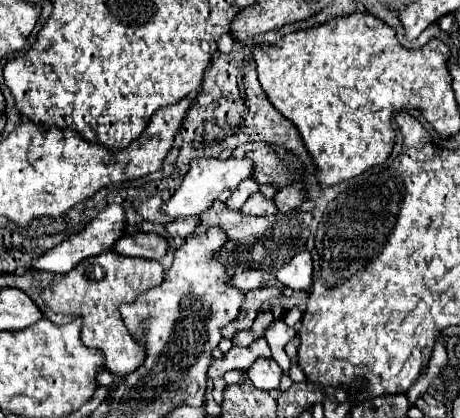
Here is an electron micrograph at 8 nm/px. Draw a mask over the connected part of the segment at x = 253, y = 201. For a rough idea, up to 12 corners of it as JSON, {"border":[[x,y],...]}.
{"border":[[255,192],[241,206],[251,216],[277,214],[273,198]]}

